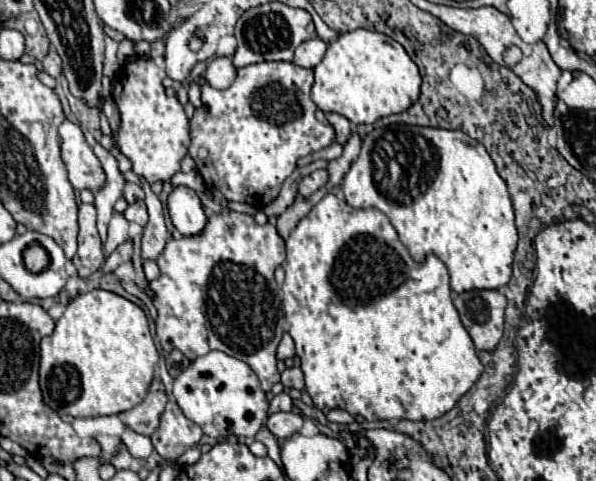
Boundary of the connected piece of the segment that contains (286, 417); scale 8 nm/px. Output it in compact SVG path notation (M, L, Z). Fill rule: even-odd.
M274 413L268 417L266 427L276 439L288 439L302 429L302 417L296 413Z

